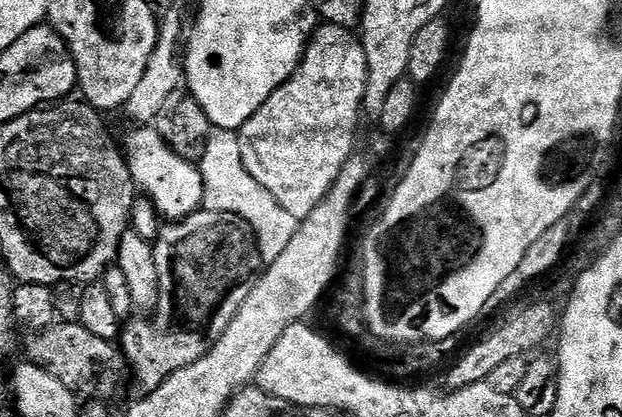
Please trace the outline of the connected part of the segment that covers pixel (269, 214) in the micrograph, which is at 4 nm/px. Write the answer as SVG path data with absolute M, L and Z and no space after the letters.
M213 129L210 140L206 144L206 152L199 160L200 175L204 181L203 209L213 210L219 214L233 214L242 216L250 228L256 233L256 244L260 248L260 254L265 263L271 264L286 252L286 246L290 240L294 240L294 232L298 225L298 219L290 216L250 172L242 164L242 148L240 147L240 136L234 130Z

